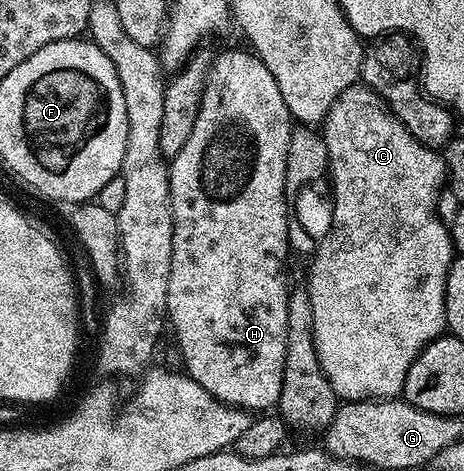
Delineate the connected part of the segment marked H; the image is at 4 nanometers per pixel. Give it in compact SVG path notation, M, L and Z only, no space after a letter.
M253 50L218 51L214 63L204 85L204 93L200 101L200 113L196 113L195 125L188 136L188 141L176 155L169 160L170 169L170 208L174 218L172 233L172 269L168 273L168 301L166 314L168 323L174 326L174 339L178 342L178 351L182 354L185 374L196 381L212 397L230 407L240 407L251 413L266 413L277 404L284 377L284 353L288 341L288 297L290 291L286 287L286 255L291 254L288 241L288 225L292 215L286 212L286 162L288 161L288 141L292 130L292 120L288 105L284 105L284 97L280 97L280 85L276 85L276 77L268 73L268 65L260 61Z

